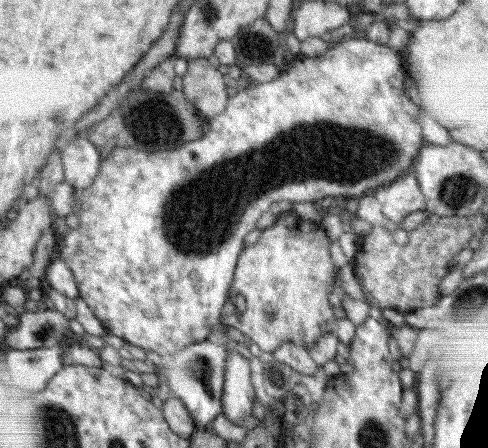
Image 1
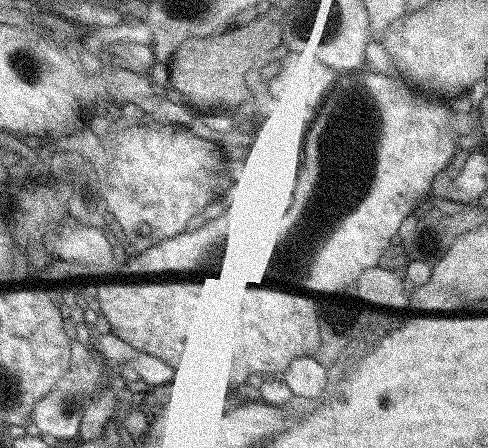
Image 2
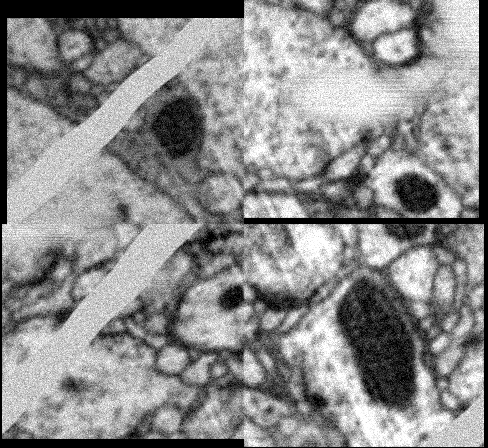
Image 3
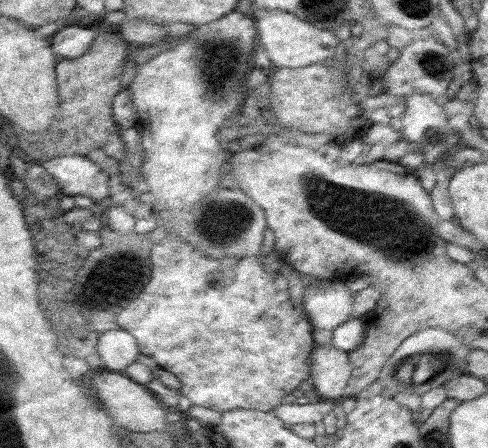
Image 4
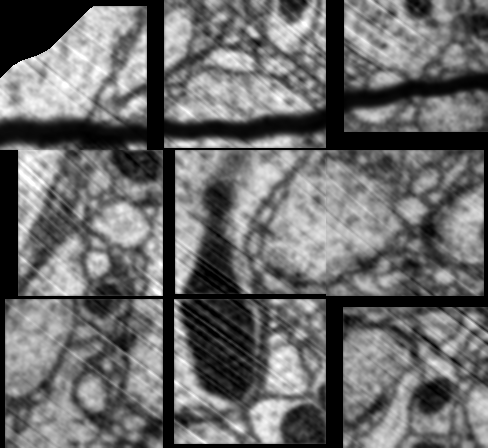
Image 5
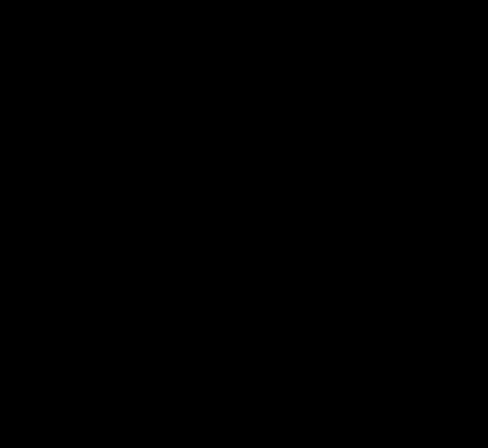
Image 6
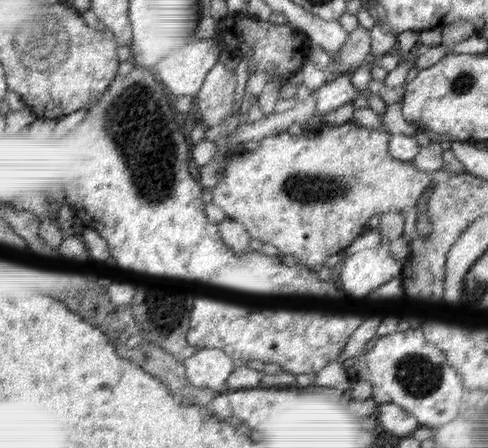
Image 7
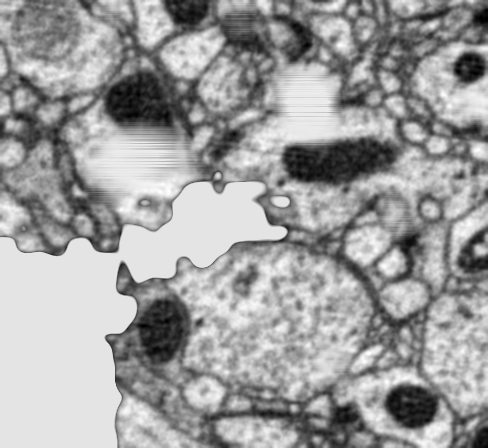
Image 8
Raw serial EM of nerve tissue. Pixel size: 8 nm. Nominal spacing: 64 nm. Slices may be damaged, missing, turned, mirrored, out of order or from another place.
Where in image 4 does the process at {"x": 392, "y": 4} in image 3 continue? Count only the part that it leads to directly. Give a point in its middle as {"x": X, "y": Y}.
{"x": 326, "y": 303}

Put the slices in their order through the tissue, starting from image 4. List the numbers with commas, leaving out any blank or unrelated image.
4, 8, 7, 3, 5, 2, 1

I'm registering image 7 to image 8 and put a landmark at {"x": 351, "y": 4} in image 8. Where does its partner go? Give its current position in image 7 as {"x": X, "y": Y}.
{"x": 349, "y": 12}

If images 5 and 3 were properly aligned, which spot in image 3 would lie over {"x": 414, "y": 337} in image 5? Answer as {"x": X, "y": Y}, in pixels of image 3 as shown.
{"x": 65, "y": 251}

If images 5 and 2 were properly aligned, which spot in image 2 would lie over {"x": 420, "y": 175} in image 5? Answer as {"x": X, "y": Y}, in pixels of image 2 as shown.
{"x": 66, "y": 170}

